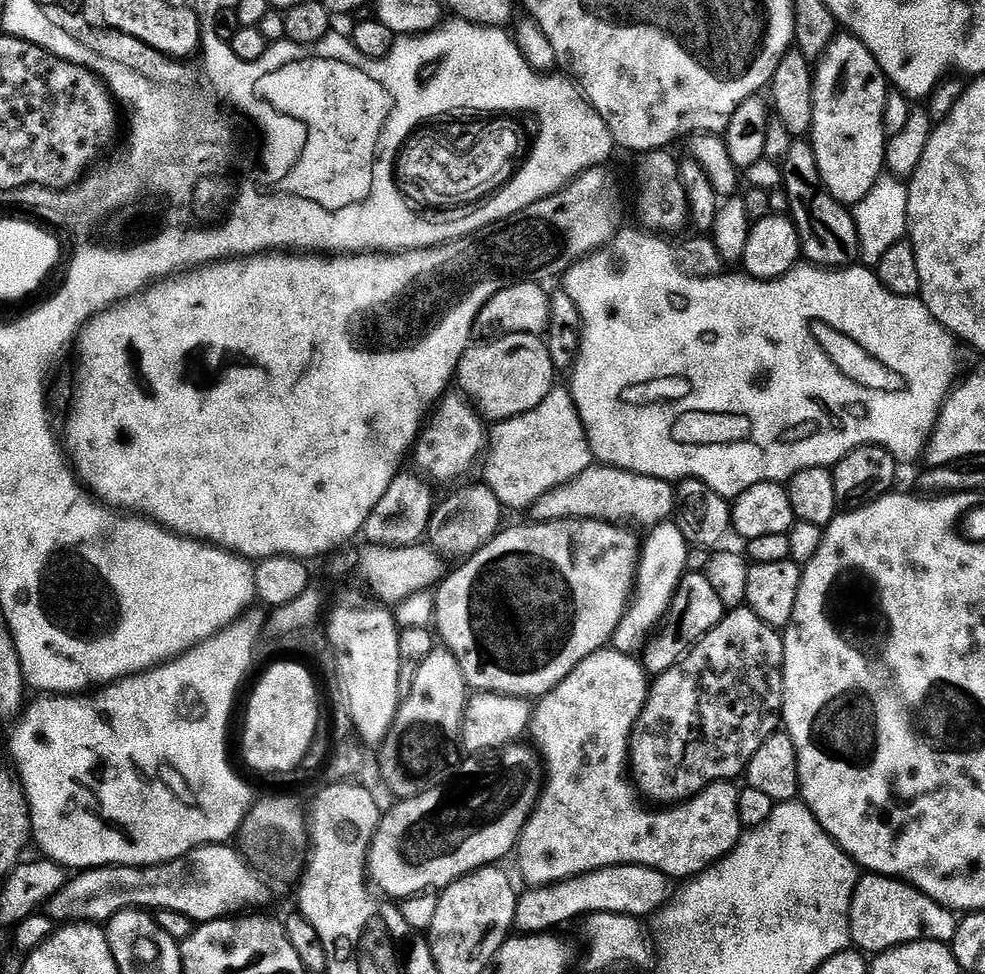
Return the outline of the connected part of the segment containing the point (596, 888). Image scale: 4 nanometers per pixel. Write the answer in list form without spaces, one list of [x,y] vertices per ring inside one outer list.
[[[615,864],[609,868],[598,868],[551,886],[533,887],[525,896],[523,893],[516,905],[514,924],[521,933],[531,934],[556,930],[559,924],[576,920],[579,916],[591,918],[603,914],[613,918],[646,918],[658,912],[669,899],[668,884],[669,877],[646,866]]]

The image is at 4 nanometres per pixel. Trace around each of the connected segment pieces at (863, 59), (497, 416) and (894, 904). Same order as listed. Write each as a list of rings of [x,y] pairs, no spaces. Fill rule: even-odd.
[[[837,35],[814,72],[810,143],[820,171],[820,181],[839,204],[855,206],[870,194],[874,182],[885,171],[888,92],[888,77],[859,36]]]
[[[510,334],[499,340],[473,343],[462,354],[454,380],[485,421],[499,422],[537,408],[557,383],[556,372],[554,353],[539,335]]]
[[[864,874],[857,879],[848,910],[848,931],[851,943],[865,954],[889,952],[915,940],[950,942],[956,937],[957,927],[957,917],[949,909],[903,880],[879,874]]]

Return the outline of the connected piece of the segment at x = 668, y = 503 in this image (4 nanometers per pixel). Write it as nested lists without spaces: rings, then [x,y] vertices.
[[[593,462],[573,480],[542,494],[530,506],[531,519],[538,524],[551,520],[595,519],[645,524],[648,530],[667,521],[675,511],[676,489],[669,481],[599,462]]]

